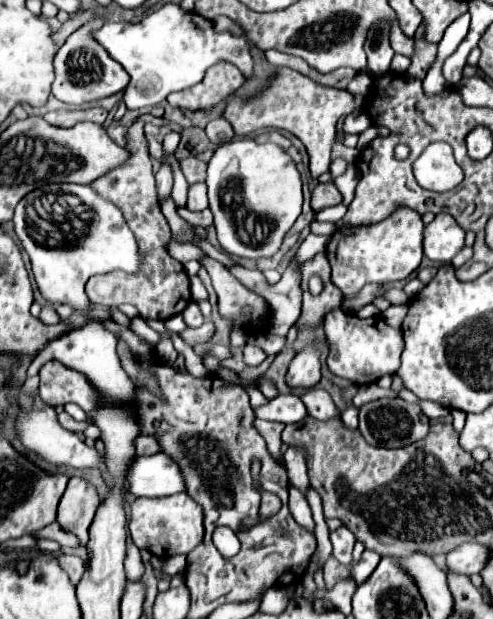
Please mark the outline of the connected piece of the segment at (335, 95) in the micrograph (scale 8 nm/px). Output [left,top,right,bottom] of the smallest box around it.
[223,67,355,179]

